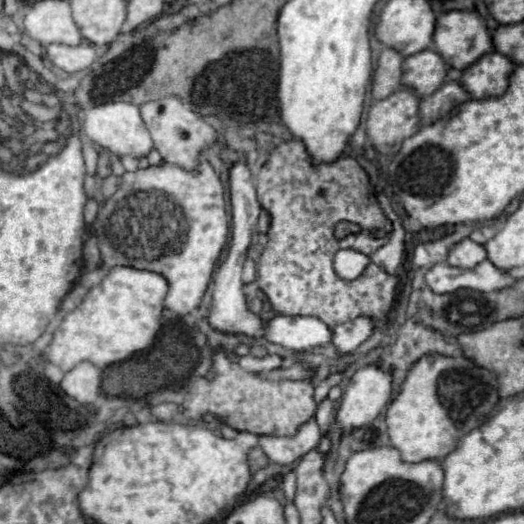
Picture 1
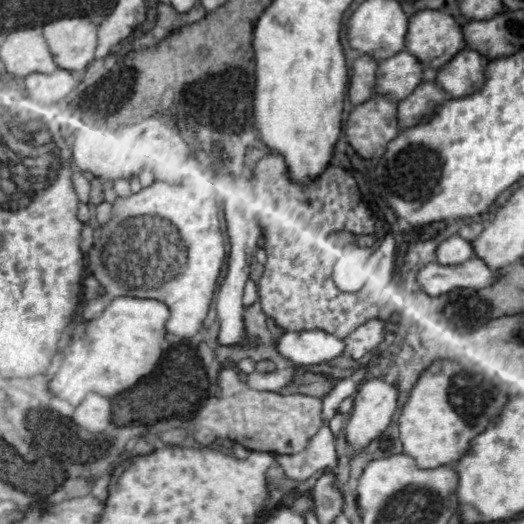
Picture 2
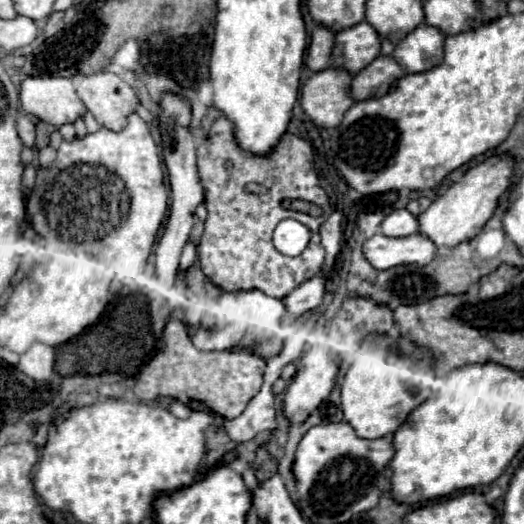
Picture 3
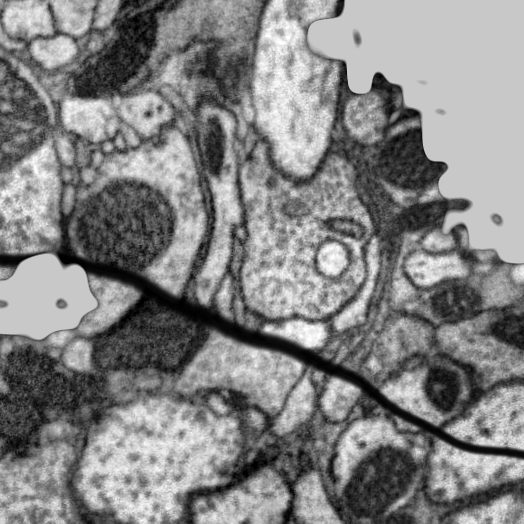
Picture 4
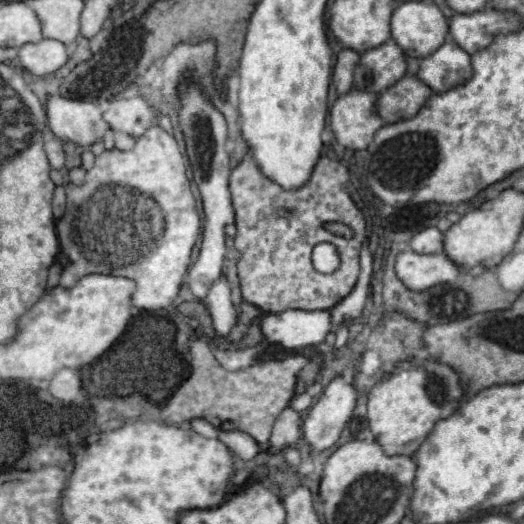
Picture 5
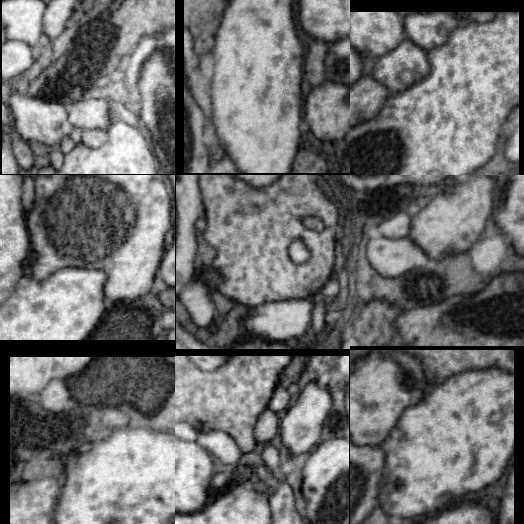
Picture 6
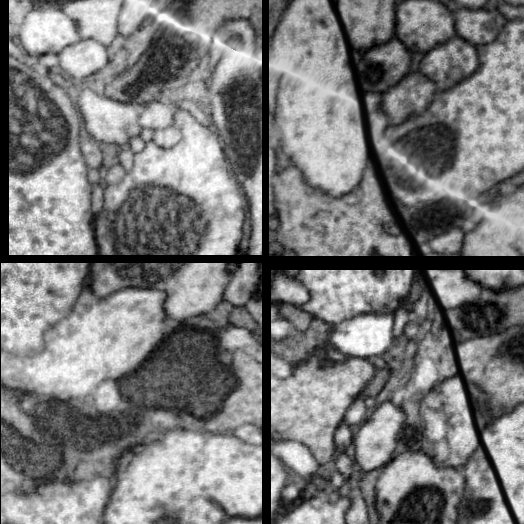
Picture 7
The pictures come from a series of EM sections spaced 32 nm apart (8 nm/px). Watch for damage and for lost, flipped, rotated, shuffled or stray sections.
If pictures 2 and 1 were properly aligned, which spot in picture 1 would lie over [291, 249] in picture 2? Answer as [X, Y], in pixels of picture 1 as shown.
[291, 235]

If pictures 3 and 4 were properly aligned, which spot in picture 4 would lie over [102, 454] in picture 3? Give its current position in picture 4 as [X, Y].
[141, 454]

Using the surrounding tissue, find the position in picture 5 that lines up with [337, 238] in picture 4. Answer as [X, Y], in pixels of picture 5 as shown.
[330, 238]

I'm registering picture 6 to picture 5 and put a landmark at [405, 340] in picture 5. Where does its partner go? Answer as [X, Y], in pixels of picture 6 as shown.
[382, 325]

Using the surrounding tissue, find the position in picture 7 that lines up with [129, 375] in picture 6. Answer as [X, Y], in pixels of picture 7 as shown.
[183, 377]

